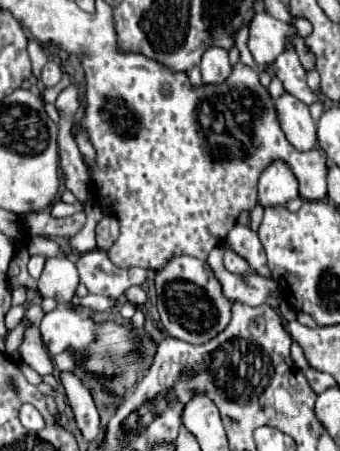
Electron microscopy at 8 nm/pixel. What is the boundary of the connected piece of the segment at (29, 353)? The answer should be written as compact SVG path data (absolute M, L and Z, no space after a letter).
M24 320L24 340L22 340L22 346L18 348L22 360L32 366L40 376L46 376L46 374L52 374L52 360L42 344L42 338L40 338L40 332L38 332L38 326L36 324L30 324Z

